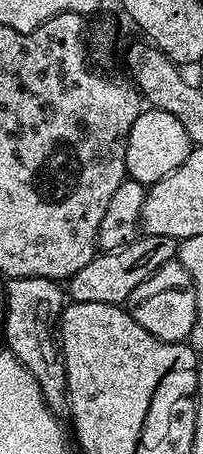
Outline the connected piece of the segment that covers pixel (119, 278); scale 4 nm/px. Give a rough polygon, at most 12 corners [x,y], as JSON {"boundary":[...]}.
{"boundary":[[145,234],[67,279],[74,302],[123,304],[176,259],[178,239]]}

